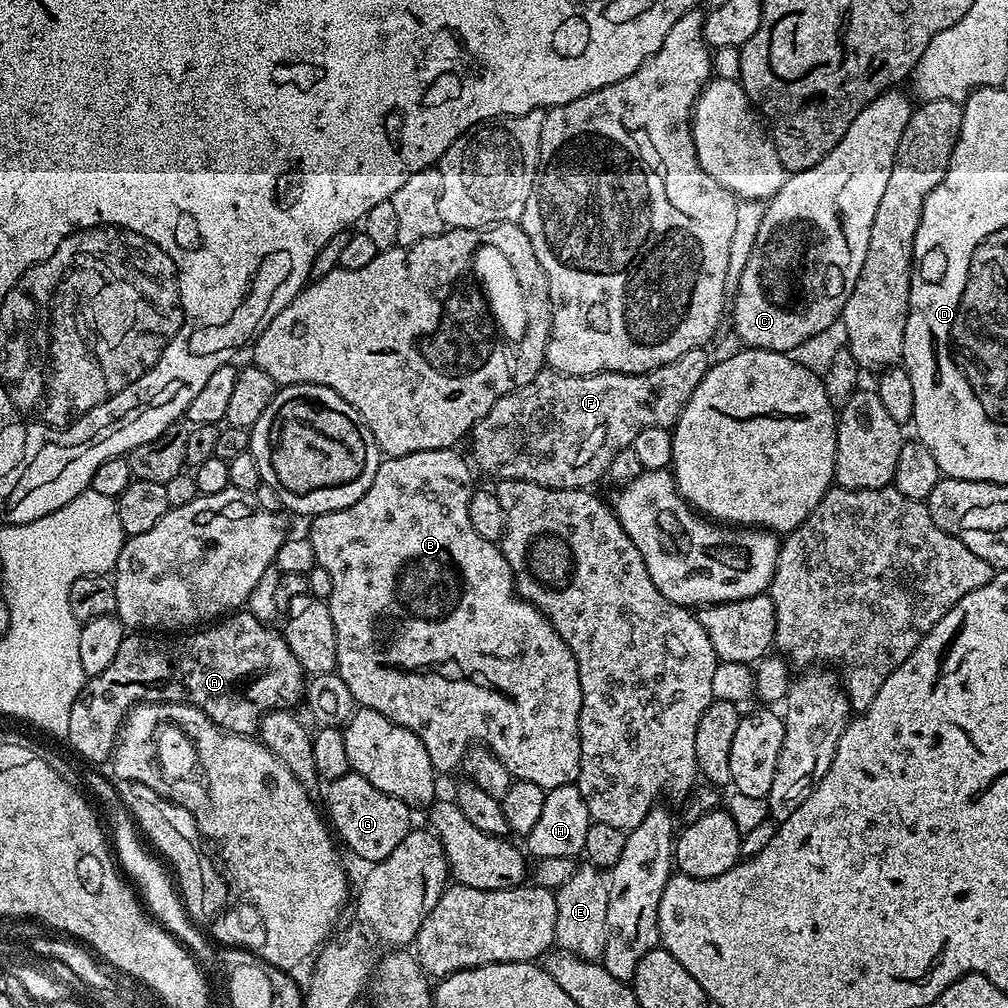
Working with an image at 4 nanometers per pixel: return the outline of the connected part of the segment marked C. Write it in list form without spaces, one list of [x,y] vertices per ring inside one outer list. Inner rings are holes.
[[[900,90],[883,92],[881,96],[871,100],[860,111],[858,118],[854,118],[854,122],[850,122],[850,130],[846,130],[846,134],[842,134],[842,142],[838,142],[838,146],[834,146],[834,150],[830,150],[830,154],[826,154],[826,158],[822,158],[822,162],[801,172],[791,173],[785,179],[782,190],[778,190],[778,194],[774,194],[772,199],[767,201],[762,227],[758,230],[758,242],[754,246],[750,262],[746,264],[746,270],[742,270],[742,278],[734,290],[733,296],[736,297],[733,300],[731,297],[730,300],[730,320],[732,316],[732,328],[736,331],[737,338],[741,340],[739,342],[741,345],[790,354],[799,344],[806,342],[806,338],[814,338],[814,334],[829,331],[835,325],[832,323],[835,320],[837,323],[843,317],[846,302],[850,298],[850,294],[858,282],[858,274],[862,274],[862,266],[866,262],[866,250],[870,246],[870,226],[874,226],[874,214],[878,214],[878,202],[882,202],[882,193],[886,191],[886,186],[890,182],[890,174],[896,165],[898,142],[902,142],[902,134],[910,122],[913,111],[914,104],[911,104],[900,93]]]

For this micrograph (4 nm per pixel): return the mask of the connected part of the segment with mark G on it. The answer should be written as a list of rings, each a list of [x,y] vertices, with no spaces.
[[[349,770],[342,774],[342,778],[327,781],[325,788],[328,789],[324,792],[322,808],[327,823],[338,837],[339,843],[345,849],[348,847],[360,860],[375,862],[386,858],[386,854],[391,854],[401,844],[402,838],[413,831],[414,812],[409,804],[378,790],[378,786],[370,786],[362,774]]]

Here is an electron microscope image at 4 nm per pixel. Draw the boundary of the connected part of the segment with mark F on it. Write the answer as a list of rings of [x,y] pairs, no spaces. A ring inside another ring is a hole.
[[[704,348],[686,350],[682,358],[653,372],[599,372],[589,376],[567,376],[547,366],[526,386],[498,398],[494,406],[472,428],[472,456],[475,467],[497,481],[525,480],[547,488],[587,488],[599,482],[609,471],[612,459],[623,448],[632,447],[634,438],[650,426],[671,429],[682,414],[690,394],[706,378],[710,367]]]

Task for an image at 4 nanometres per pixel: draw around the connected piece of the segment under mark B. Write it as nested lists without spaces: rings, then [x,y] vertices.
[[[443,448],[381,459],[374,482],[370,482],[366,494],[362,494],[358,502],[337,512],[323,512],[311,521],[312,529],[307,529],[306,535],[314,546],[317,565],[325,568],[330,573],[330,582],[334,582],[334,590],[327,602],[330,618],[334,622],[336,671],[340,673],[342,682],[350,686],[352,699],[359,707],[378,710],[378,714],[386,714],[386,718],[398,726],[406,726],[406,730],[418,734],[437,773],[452,772],[455,768],[457,771],[463,765],[469,748],[483,746],[498,757],[515,779],[534,782],[534,786],[542,786],[546,790],[575,784],[580,769],[580,707],[584,701],[578,678],[578,662],[547,616],[517,596],[516,583],[503,552],[493,541],[482,538],[482,534],[478,534],[471,525],[473,469],[469,461],[464,461],[458,453],[451,448]]]

